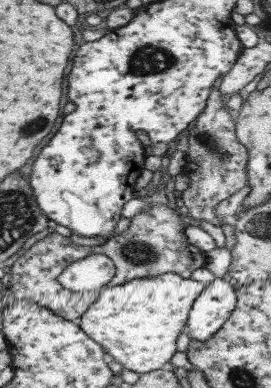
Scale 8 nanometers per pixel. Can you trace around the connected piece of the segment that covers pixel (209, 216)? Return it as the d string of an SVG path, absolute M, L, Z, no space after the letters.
M223 76L214 83L206 107L199 118L196 118L194 126L190 131L185 132L190 148L188 148L187 162L182 174L188 176L190 187L181 194L182 201L189 209L189 215L192 218L204 219L218 226L228 224L229 221L226 218L219 218L214 208L248 185L249 159L247 149L237 140L236 123L222 103L224 94L219 92L222 78Z

